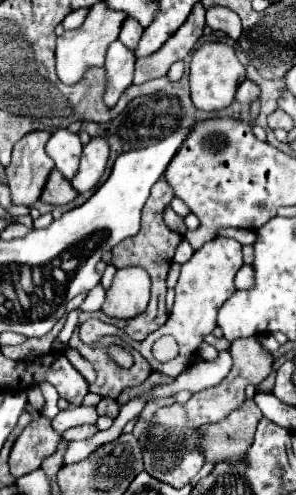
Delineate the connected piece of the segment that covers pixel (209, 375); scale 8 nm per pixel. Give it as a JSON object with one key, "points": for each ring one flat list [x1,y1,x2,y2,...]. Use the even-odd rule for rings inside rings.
{"points":[[219,352,217,360,213,360,213,362,203,362,203,360,195,362,189,370,185,370,181,376,177,376,171,384,155,388,153,398,171,396,179,390,199,392,207,386,213,386,221,378,225,378,229,374,229,370,231,370,231,354,229,352]]}

